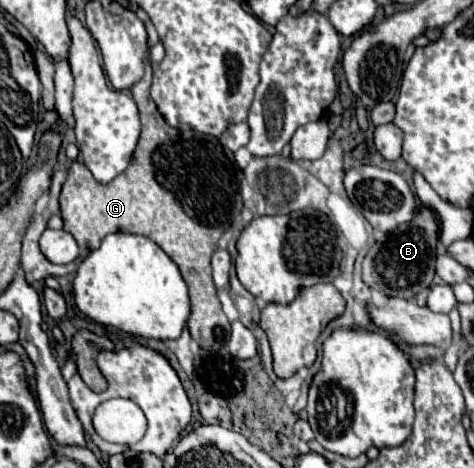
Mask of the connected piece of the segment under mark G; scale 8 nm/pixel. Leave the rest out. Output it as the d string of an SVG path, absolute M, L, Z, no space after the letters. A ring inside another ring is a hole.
M146 66L144 78L130 90L142 120L142 134L140 142L136 146L134 158L130 166L116 176L110 184L100 184L94 180L90 170L84 164L72 164L68 170L68 178L62 186L60 194L60 208L62 208L62 220L64 230L70 232L80 248L96 250L104 236L112 232L130 232L130 234L142 234L152 238L180 268L188 290L190 290L190 302L192 312L188 318L188 330L192 338L204 348L204 350L218 350L222 348L230 338L230 322L226 314L222 312L222 304L216 294L216 286L212 282L212 266L210 258L216 250L218 238L222 236L226 222L230 218L232 208L242 208L240 200L240 186L238 186L238 168L234 162L232 152L224 152L218 138L200 134L200 132L180 132L166 124L162 114L158 112L154 100L150 98L150 82L152 82L152 68ZM216 328L222 332L216 334Z

